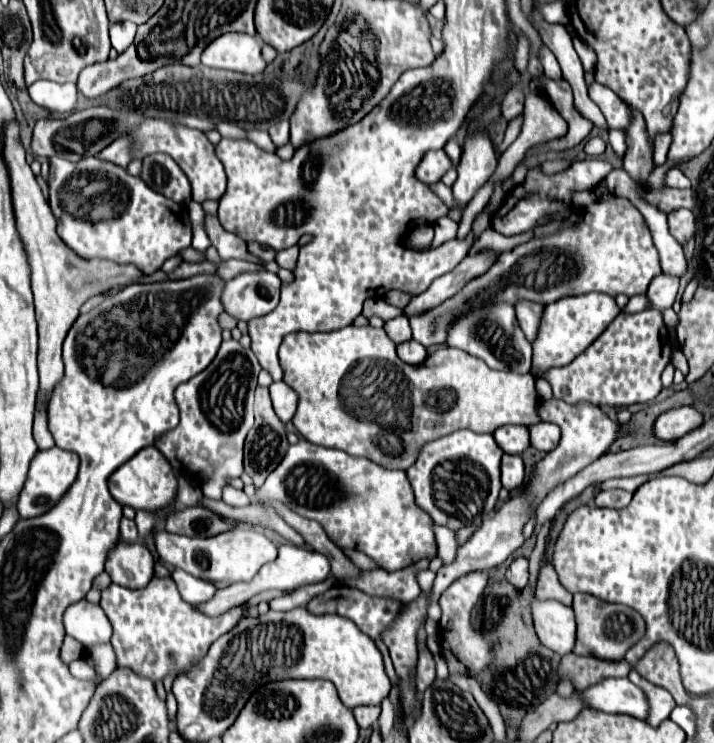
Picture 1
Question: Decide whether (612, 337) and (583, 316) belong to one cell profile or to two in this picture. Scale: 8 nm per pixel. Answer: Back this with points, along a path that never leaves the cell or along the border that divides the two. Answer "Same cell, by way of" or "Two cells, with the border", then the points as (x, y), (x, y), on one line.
Two cells, with the border (574, 359), (594, 343), (606, 330), (606, 327), (609, 327), (610, 323), (613, 323), (614, 319), (622, 311)

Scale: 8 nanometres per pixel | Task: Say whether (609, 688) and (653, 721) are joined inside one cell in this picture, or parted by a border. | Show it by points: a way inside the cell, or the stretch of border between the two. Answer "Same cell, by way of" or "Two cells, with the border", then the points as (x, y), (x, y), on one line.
Two cells, with the border (628, 678), (632, 683), (634, 683), (635, 686), (638, 686), (640, 689), (642, 689), (646, 701), (648, 702), (648, 716), (645, 720)

